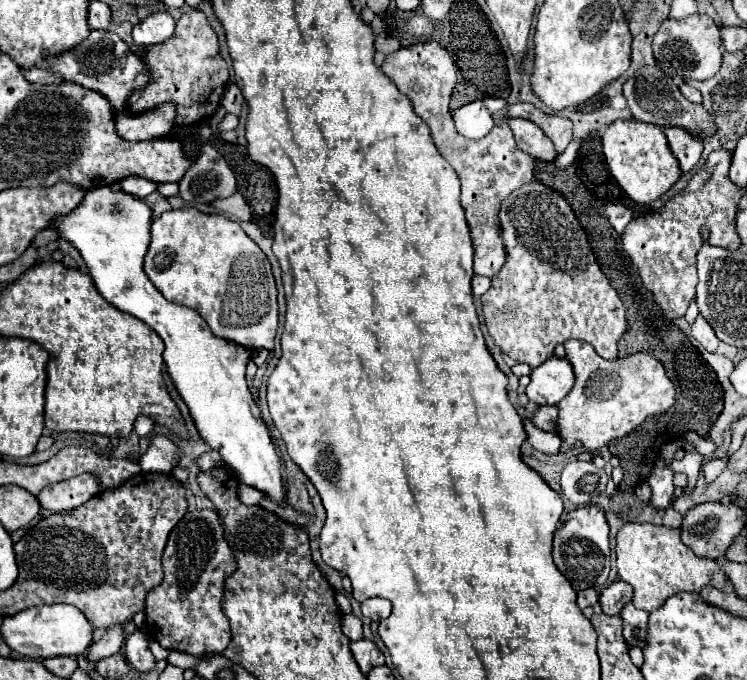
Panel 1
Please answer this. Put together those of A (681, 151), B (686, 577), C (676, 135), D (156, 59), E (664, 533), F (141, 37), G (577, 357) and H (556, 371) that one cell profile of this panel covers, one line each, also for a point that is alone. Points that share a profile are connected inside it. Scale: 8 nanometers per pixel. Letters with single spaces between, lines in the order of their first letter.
A C
B E
D
F
G
H

